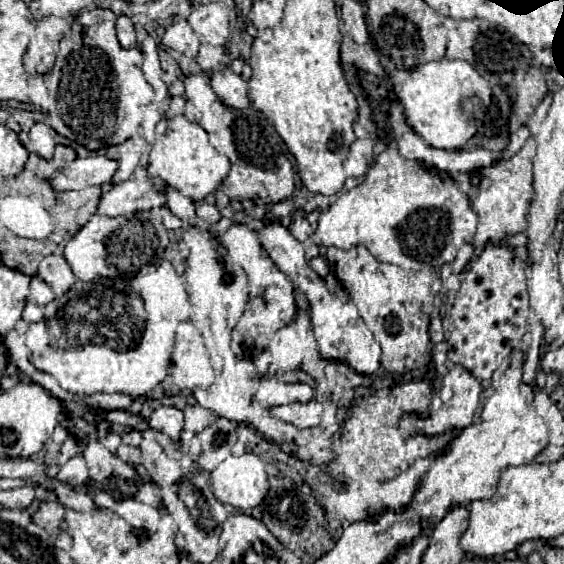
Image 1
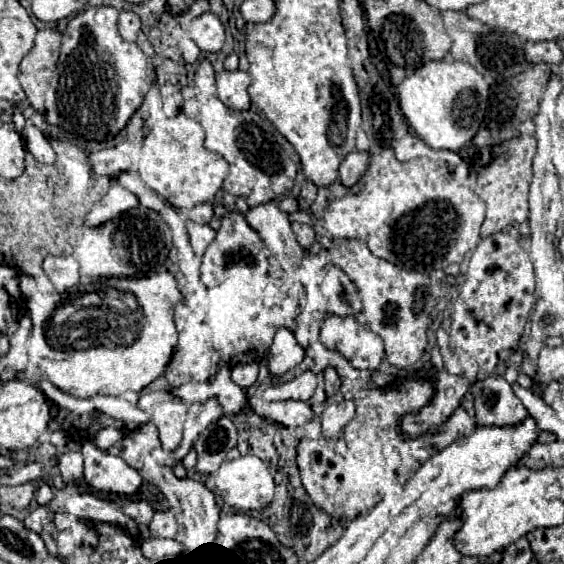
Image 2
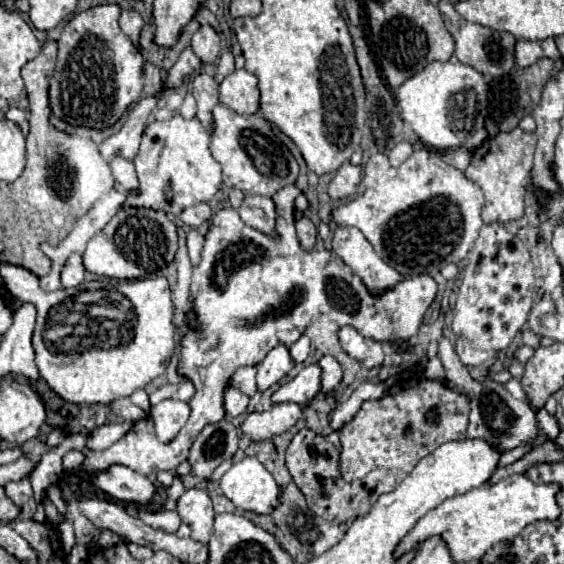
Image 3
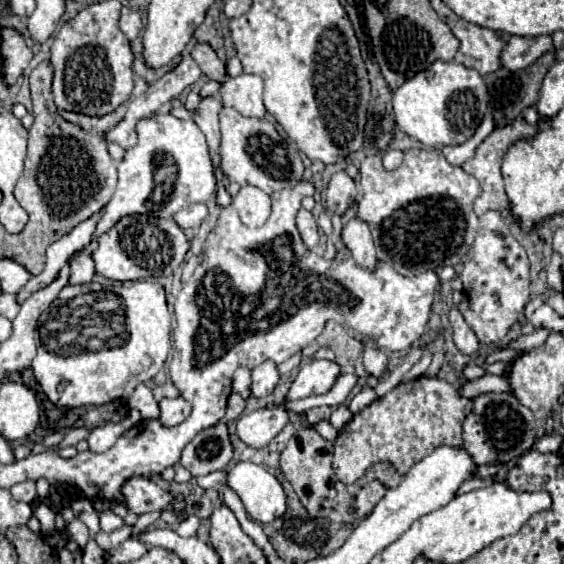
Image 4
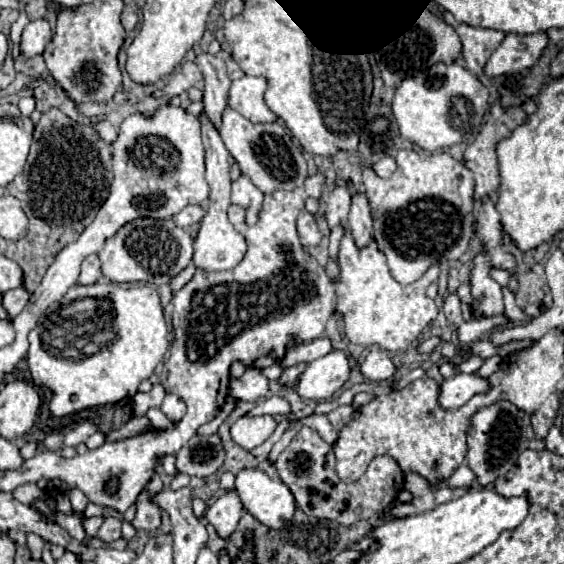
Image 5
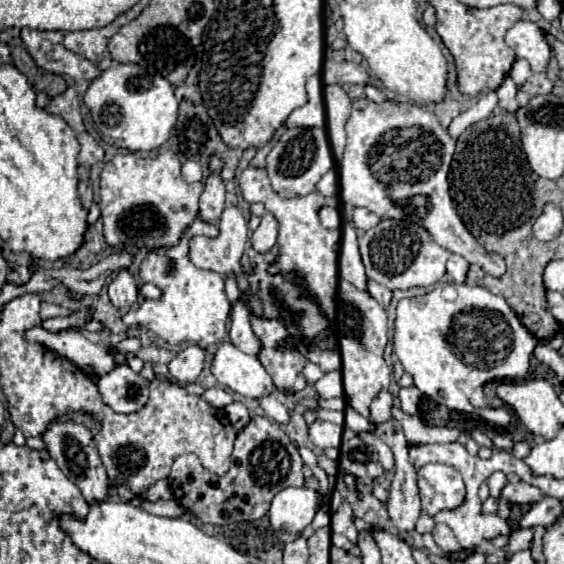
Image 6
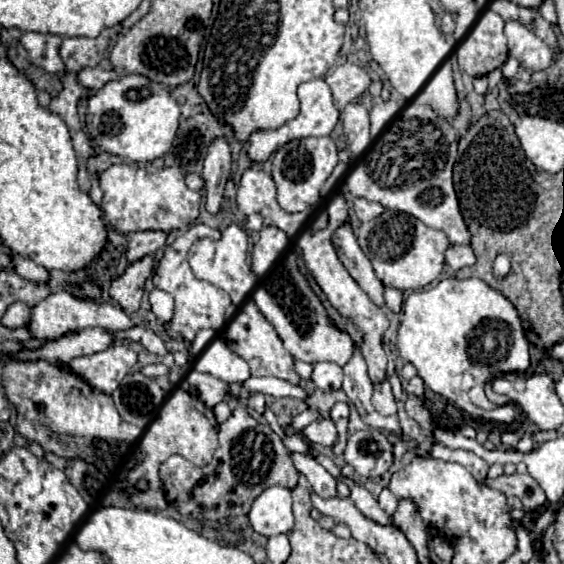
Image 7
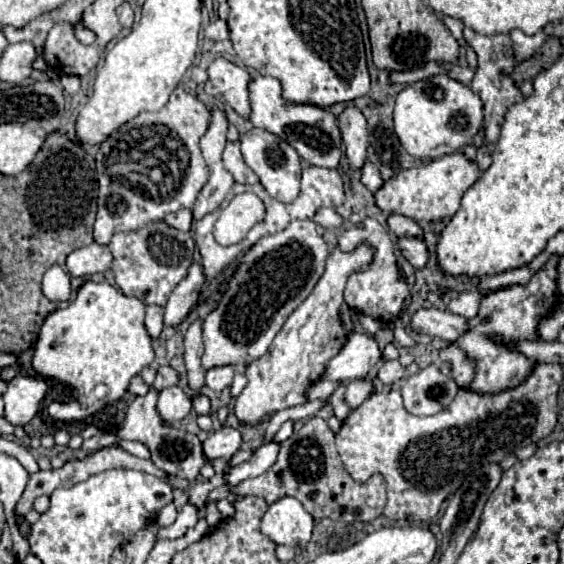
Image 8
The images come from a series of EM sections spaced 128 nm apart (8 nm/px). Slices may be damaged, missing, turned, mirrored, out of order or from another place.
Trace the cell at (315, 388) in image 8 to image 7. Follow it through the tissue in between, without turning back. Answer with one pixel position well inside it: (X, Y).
(271, 386)

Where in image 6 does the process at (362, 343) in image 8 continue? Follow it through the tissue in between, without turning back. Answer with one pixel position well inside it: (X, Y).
(243, 375)

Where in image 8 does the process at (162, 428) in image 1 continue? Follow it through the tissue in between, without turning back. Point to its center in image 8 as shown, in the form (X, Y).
(173, 404)

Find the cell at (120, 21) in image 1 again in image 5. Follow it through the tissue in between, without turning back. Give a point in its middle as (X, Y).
(129, 16)

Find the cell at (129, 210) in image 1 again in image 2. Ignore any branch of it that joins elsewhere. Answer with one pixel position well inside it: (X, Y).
(118, 201)

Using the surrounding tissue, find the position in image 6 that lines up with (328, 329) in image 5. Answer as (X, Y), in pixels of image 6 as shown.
(244, 329)

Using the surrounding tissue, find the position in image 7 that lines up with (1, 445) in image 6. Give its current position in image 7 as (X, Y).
(8, 454)

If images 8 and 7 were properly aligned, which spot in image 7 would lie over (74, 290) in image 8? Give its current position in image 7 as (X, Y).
(483, 285)

